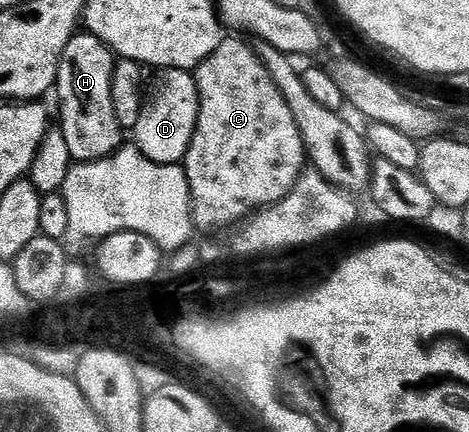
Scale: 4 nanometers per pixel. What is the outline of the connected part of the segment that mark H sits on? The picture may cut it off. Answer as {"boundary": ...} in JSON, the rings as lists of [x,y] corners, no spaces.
{"boundary":[[[89,32],[75,33],[62,53],[56,83],[58,106],[62,109],[60,129],[64,140],[68,140],[68,152],[75,163],[108,158],[123,145],[124,131],[116,120],[116,108],[112,108],[115,61],[114,51]]]}

